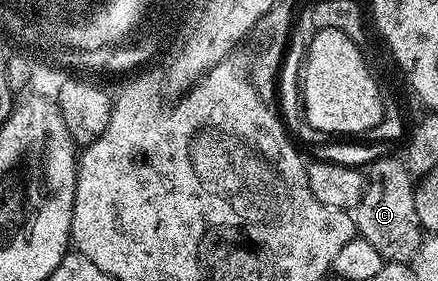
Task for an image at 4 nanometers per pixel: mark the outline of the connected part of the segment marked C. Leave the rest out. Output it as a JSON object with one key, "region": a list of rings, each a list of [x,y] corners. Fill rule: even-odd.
{"region":[[[376,159],[366,167],[366,182],[362,201],[354,209],[359,238],[370,241],[385,263],[411,264],[418,253],[422,228],[418,209],[414,205],[414,176],[403,162],[396,159]]]}

